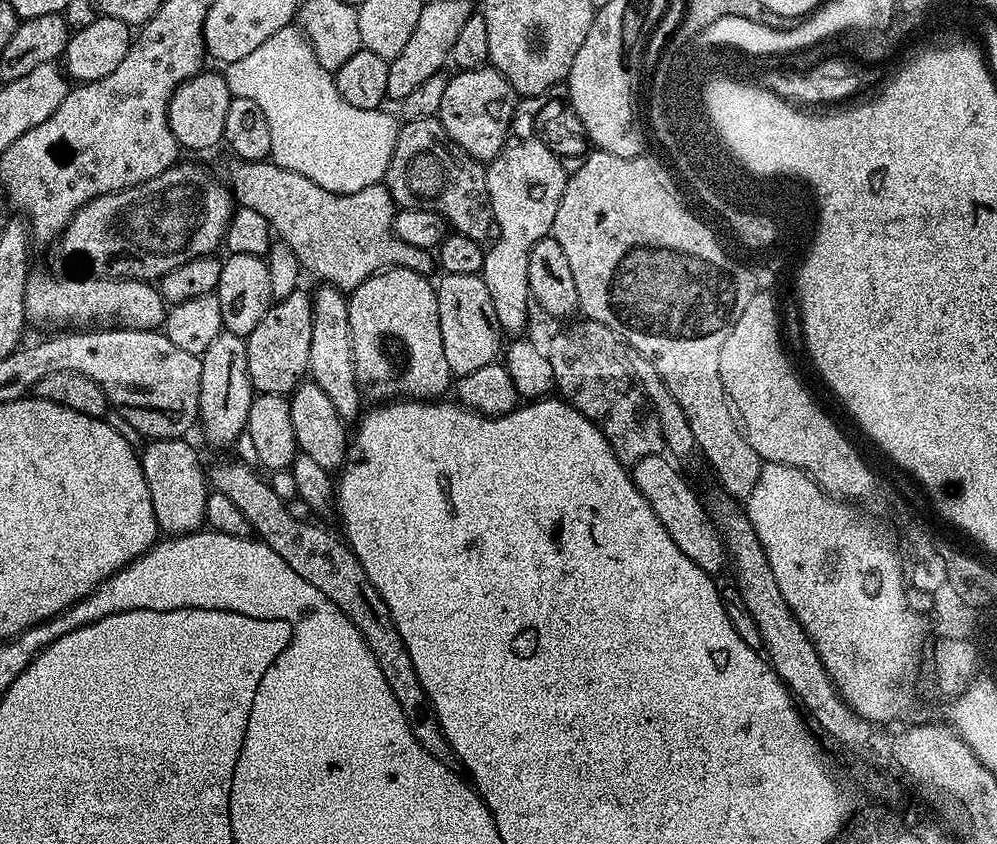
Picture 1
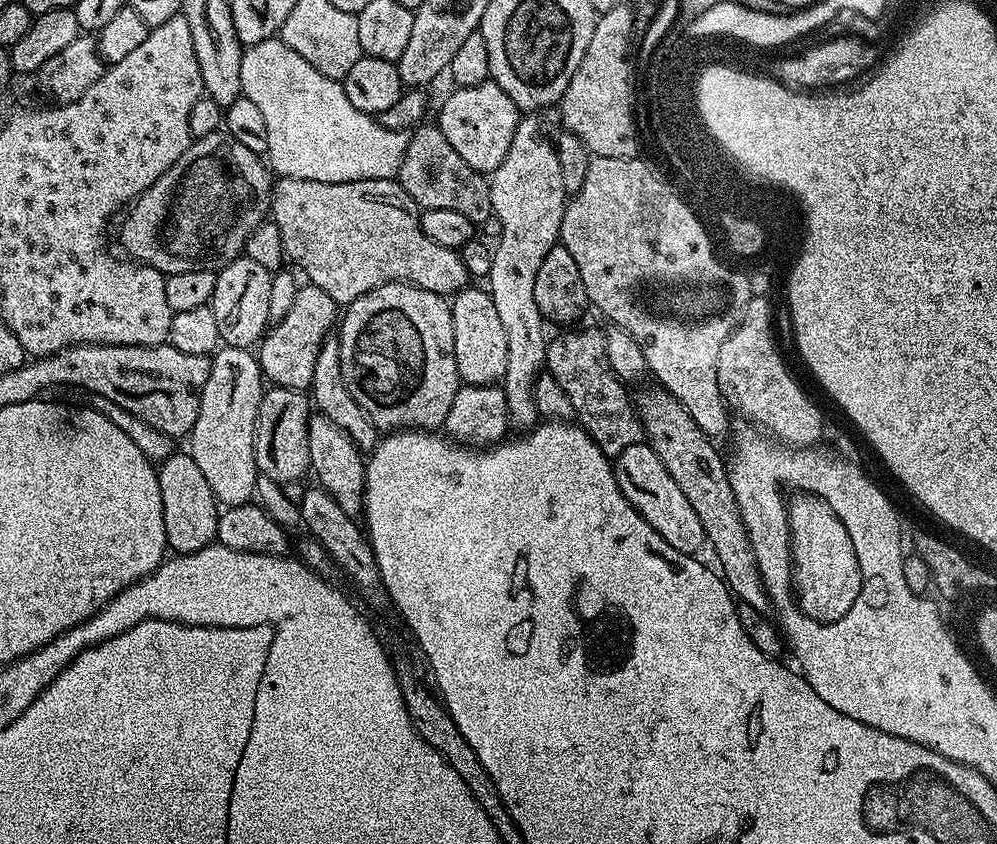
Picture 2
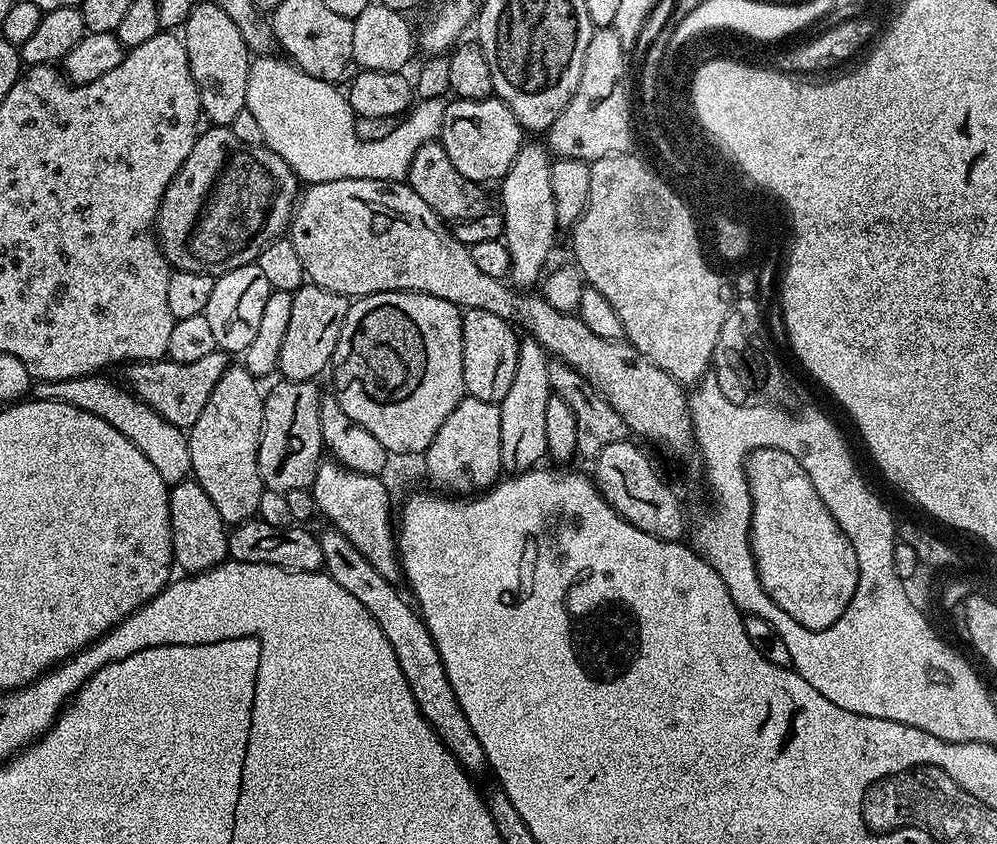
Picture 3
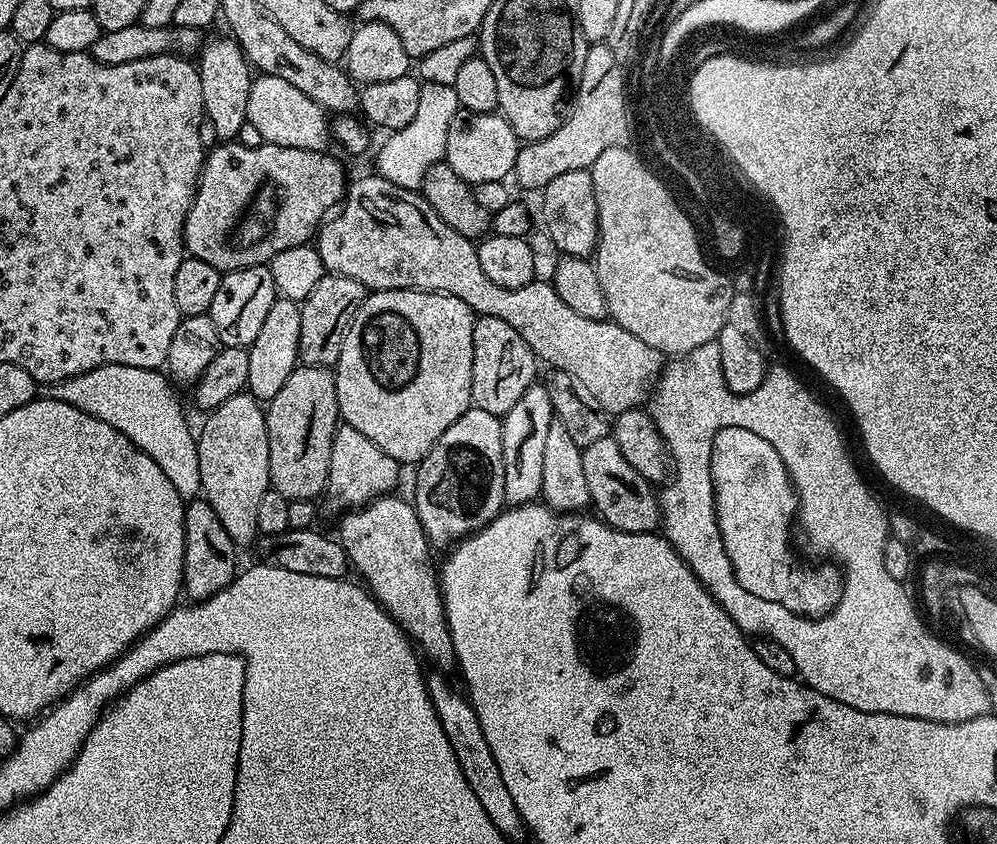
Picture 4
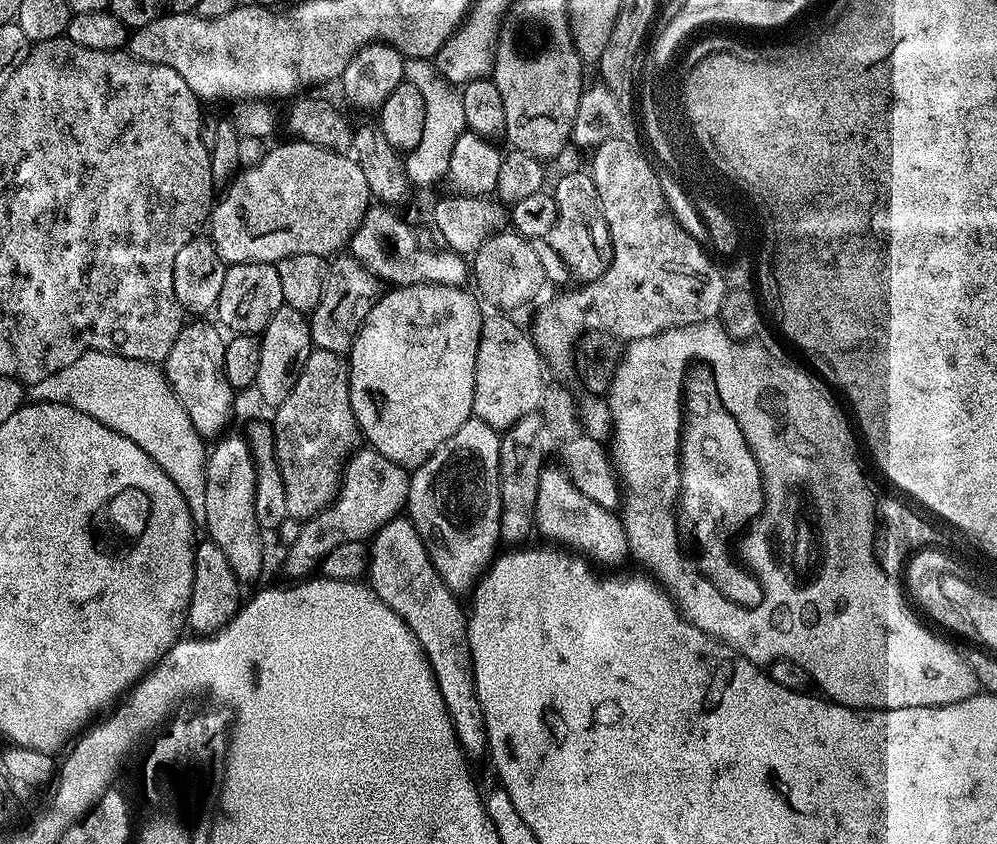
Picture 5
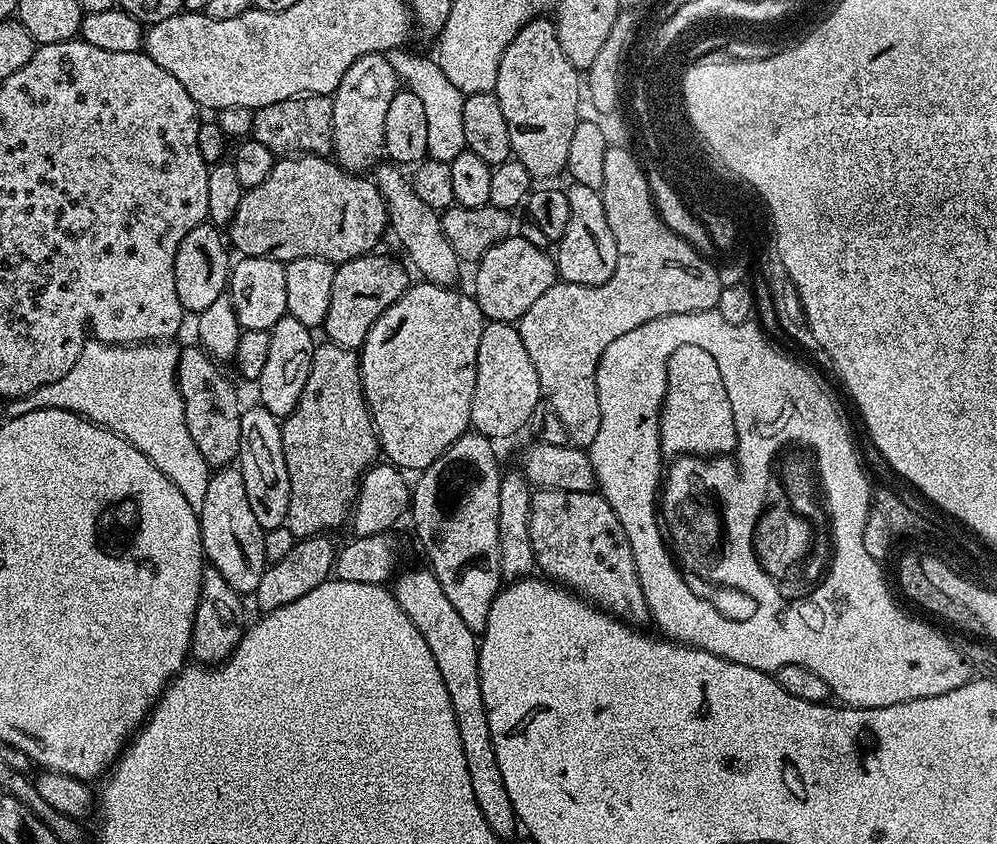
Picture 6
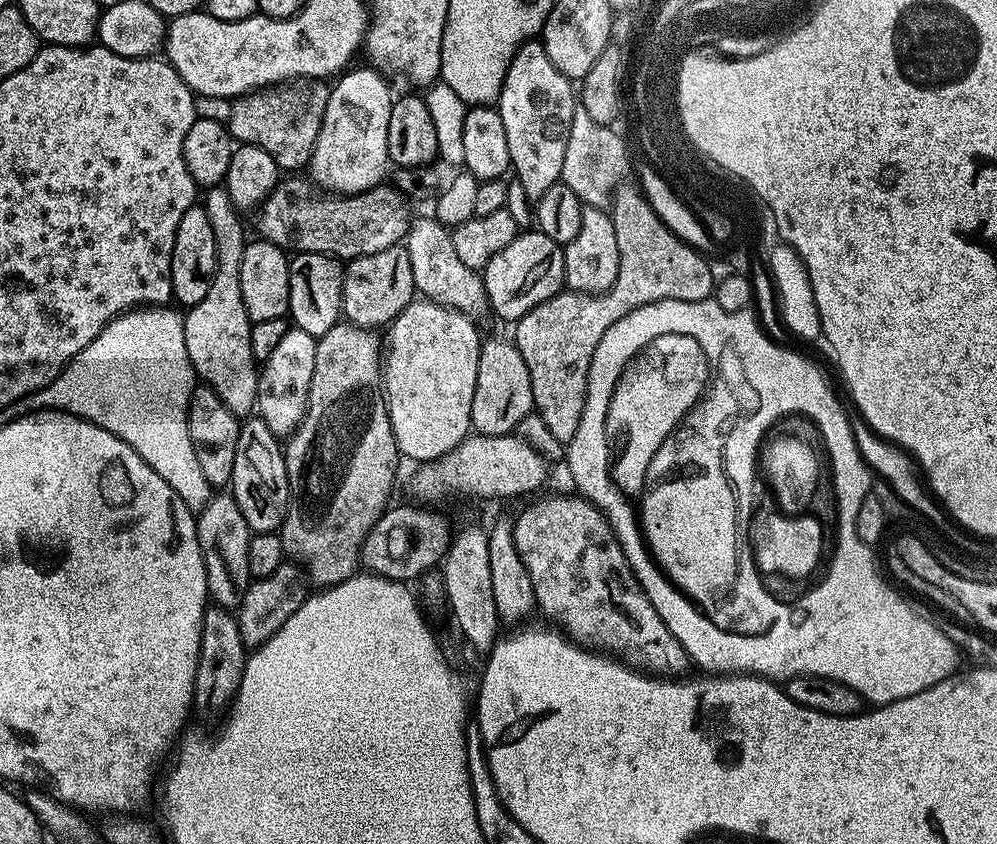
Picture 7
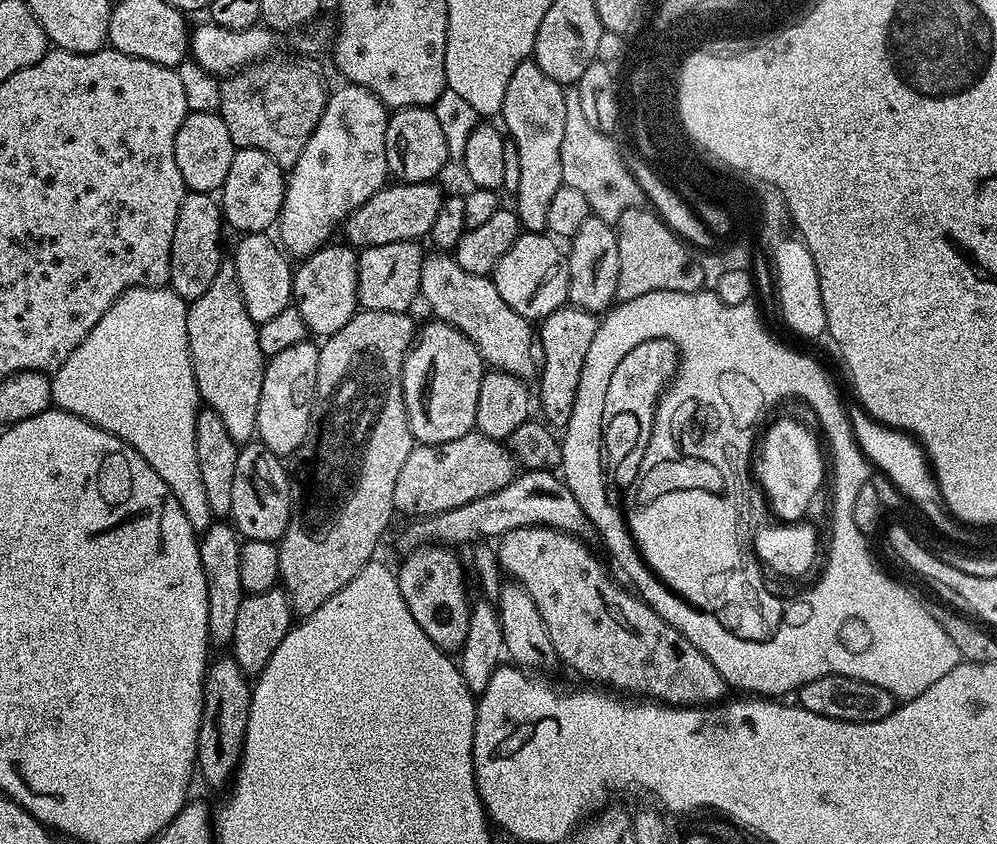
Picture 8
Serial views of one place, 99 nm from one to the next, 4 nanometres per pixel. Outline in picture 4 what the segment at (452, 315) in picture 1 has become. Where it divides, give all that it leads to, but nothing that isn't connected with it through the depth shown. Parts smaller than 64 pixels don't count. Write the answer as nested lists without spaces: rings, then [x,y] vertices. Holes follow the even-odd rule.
[[[477,316],[474,326],[474,366],[472,367],[472,403],[477,408],[489,411],[490,414],[499,418],[504,417],[514,407],[514,402],[526,394],[526,390],[537,379],[536,368],[538,361],[535,354],[526,346],[522,334],[514,330],[502,318],[490,318],[489,316]]]

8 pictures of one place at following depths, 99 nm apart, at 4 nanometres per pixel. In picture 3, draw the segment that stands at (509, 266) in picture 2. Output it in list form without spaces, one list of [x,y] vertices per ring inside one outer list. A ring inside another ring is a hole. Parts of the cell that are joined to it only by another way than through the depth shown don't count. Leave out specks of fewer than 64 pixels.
[[[525,143],[520,149],[518,158],[510,166],[510,170],[499,181],[499,211],[504,217],[504,235],[502,237],[510,250],[510,280],[517,289],[528,290],[532,283],[541,279],[540,271],[556,244],[558,225],[554,214],[554,190],[550,190],[550,170],[552,160],[550,152],[543,143]],[[521,339],[518,346],[518,370],[506,398],[499,404],[502,430],[500,431],[500,467],[505,473],[531,472],[548,456],[546,446],[546,402],[554,394],[550,386],[550,354],[534,339]]]

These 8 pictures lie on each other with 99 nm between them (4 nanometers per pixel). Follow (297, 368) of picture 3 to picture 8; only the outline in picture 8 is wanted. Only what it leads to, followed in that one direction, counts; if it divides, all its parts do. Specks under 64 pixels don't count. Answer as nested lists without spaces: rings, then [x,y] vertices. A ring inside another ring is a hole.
[[[414,240],[386,242],[386,246],[370,246],[359,253],[358,294],[356,299],[361,309],[370,312],[408,312],[411,304],[420,296],[420,279],[426,252]]]

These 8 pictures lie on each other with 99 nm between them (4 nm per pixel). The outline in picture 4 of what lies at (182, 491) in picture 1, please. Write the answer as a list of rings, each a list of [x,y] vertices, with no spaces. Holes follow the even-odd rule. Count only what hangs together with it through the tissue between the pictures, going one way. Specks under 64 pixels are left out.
[[[203,498],[187,501],[184,506],[183,595],[188,596],[189,601],[199,602],[225,588],[238,575],[236,552],[238,546],[230,534],[226,534],[222,522],[218,522],[218,514],[214,514],[208,501]]]

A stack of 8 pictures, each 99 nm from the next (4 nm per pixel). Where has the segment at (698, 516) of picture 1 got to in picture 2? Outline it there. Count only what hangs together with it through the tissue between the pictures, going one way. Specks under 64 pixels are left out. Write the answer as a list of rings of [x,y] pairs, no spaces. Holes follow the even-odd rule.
[[[641,442],[626,446],[622,454],[615,456],[614,467],[618,490],[626,494],[630,506],[634,506],[634,510],[638,510],[638,514],[642,514],[642,518],[646,518],[646,522],[650,522],[650,526],[654,526],[654,530],[658,530],[658,534],[662,534],[662,538],[666,538],[666,542],[674,546],[674,550],[696,554],[700,547],[705,547],[702,522],[698,522],[694,506],[690,506],[686,494],[682,494],[674,478],[670,478],[670,470],[662,466],[662,458],[654,454],[651,444]]]

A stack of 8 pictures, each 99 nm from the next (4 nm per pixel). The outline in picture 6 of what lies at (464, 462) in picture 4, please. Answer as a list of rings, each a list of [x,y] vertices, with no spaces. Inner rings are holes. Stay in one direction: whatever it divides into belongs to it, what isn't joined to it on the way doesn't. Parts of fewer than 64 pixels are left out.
[[[475,430],[465,432],[429,468],[419,473],[420,481],[417,484],[415,481],[410,492],[410,520],[412,516],[416,536],[428,555],[427,567],[442,582],[442,591],[450,598],[454,610],[458,610],[462,622],[477,634],[483,633],[490,606],[502,587],[498,554],[498,490],[502,467],[492,448],[495,448],[493,441],[487,436]]]

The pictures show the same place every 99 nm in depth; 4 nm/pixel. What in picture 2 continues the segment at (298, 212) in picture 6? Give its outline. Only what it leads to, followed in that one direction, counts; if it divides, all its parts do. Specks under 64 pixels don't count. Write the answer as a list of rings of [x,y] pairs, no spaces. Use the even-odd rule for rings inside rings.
[[[226,130],[197,136],[192,145],[150,186],[128,205],[120,224],[120,244],[131,259],[164,273],[165,277],[186,270],[219,272],[230,262],[239,260],[250,234],[265,223],[270,212],[274,176],[261,153],[246,150],[238,138]]]

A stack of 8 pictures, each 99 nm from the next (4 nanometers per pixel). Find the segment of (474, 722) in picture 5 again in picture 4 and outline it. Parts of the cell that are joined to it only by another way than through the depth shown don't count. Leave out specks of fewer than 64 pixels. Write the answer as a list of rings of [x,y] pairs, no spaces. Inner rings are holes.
[[[397,494],[379,496],[362,508],[345,511],[339,517],[340,533],[338,539],[348,556],[348,563],[360,571],[359,579],[366,585],[367,591],[376,597],[380,607],[400,625],[404,635],[433,664],[433,669],[448,674],[457,667],[454,654],[454,642],[450,638],[450,626],[444,609],[444,595],[440,592],[440,577],[437,561],[432,561],[433,549],[428,543],[422,522],[416,513],[415,503],[403,500]]]

